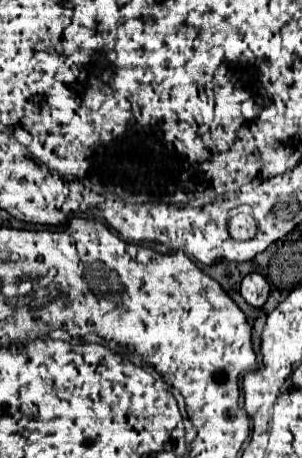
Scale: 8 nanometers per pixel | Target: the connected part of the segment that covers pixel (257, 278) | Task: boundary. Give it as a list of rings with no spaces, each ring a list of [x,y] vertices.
[[[249,273],[241,283],[243,299],[253,307],[263,307],[269,297],[269,283],[259,273]]]

